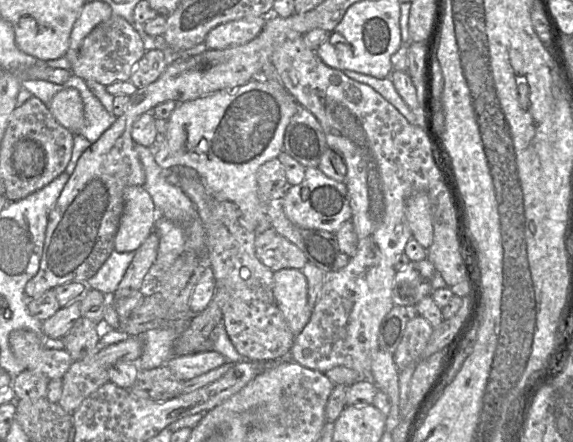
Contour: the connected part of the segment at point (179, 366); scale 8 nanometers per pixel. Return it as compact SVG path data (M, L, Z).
M216 351L196 352L172 356L166 366L181 381L187 381L205 374L226 363L225 357Z

